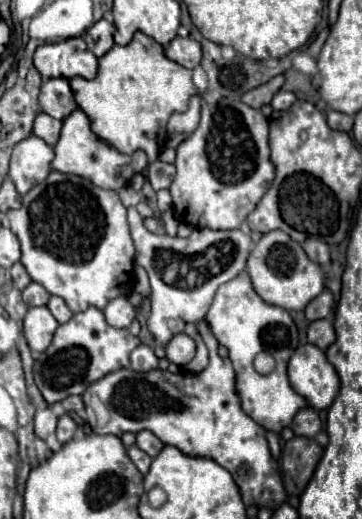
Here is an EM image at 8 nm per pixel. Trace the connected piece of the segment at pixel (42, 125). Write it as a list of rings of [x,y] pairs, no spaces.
[[[38,113],[34,119],[34,131],[32,133],[36,137],[44,139],[48,145],[56,145],[60,129],[62,129],[62,121],[58,121],[46,113]]]

